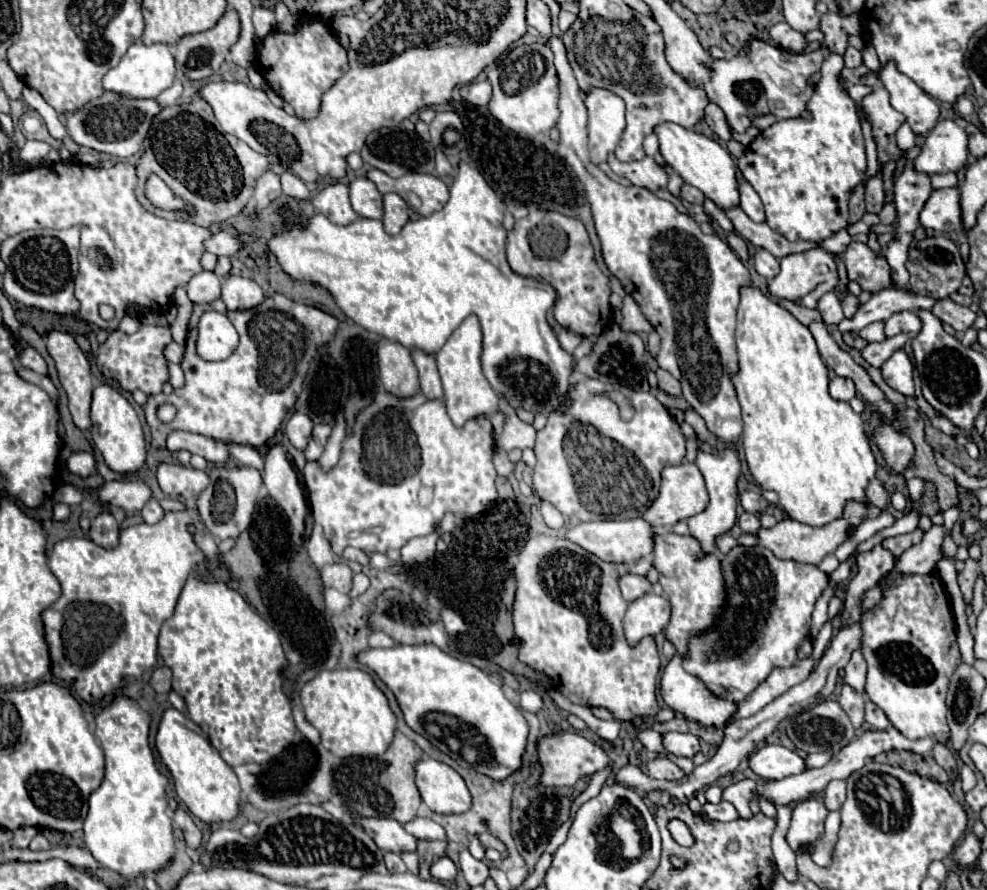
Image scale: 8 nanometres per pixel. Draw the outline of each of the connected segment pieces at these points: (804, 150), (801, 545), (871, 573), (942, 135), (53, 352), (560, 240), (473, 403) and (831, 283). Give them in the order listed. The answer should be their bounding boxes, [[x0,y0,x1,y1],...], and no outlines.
[[738,54,866,240],[756,502,880,564],[842,545,896,624],[912,120,968,176],[46,332,92,430],[506,212,612,336],[436,316,498,428],[768,248,838,308]]

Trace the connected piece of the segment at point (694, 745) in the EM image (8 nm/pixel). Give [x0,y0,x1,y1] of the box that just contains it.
[662,732,700,758]

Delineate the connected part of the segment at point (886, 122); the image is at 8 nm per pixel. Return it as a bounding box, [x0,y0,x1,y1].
[862,84,904,162]

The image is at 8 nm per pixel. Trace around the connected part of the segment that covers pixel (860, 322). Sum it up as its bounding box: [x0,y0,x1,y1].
[838,288,936,332]

